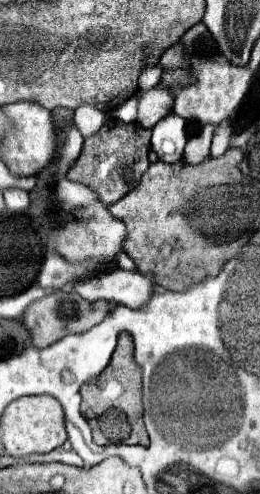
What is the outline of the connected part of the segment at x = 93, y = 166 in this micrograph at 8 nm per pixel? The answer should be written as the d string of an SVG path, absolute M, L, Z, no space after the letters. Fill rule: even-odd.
M110 119L98 133L84 141L78 161L68 171L68 179L92 187L102 203L114 203L138 185L142 173L150 165L148 149L150 129L142 129L138 123L122 123L118 119Z

